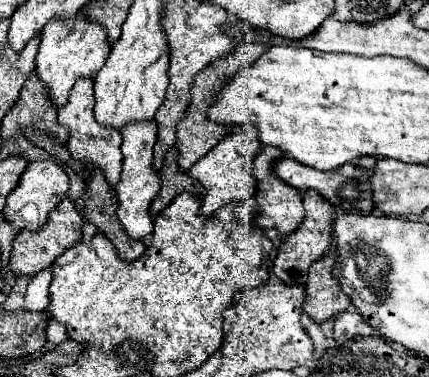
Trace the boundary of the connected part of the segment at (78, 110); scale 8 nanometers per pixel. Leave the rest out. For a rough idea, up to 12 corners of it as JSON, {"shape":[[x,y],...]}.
{"shape":[[81,77],[59,123],[79,161],[101,167],[109,185],[121,175],[121,133],[93,115],[93,81]]}

